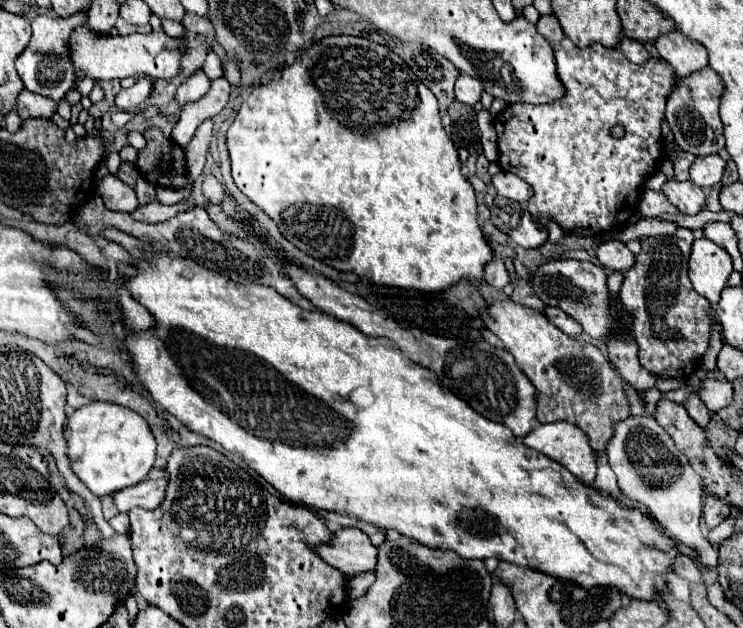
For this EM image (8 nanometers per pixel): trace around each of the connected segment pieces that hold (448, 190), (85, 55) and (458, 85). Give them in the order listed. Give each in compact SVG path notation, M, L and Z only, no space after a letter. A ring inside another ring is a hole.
M327 36L321 42L303 50L293 64L281 68L281 78L251 86L251 96L237 112L235 122L227 130L227 150L231 158L231 176L237 188L257 204L281 230L281 234L305 254L325 262L343 272L355 272L361 278L369 278L373 284L409 288L409 290L447 290L461 278L477 282L483 278L483 266L493 258L493 252L479 228L477 202L473 186L459 170L457 148L447 138L433 92L411 72L411 68L389 48L357 36ZM337 118L345 118L341 124Z
M154 13L150 16L151 34L131 34L131 36L97 36L89 28L75 28L69 38L69 56L77 74L85 74L93 80L115 80L127 76L153 76L153 78L173 78L181 68L179 42L167 38L161 20Z
M461 74L455 82L455 98L463 104L469 104L469 106L477 104L481 100L481 92L483 92L483 84L477 78Z

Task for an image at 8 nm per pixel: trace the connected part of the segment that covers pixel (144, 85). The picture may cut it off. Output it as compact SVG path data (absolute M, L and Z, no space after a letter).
M139 78L137 84L129 90L121 90L115 96L115 108L119 110L137 110L151 94L151 80L149 78Z

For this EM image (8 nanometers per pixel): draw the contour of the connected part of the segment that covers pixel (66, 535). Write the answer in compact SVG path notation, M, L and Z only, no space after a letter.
M69 510L69 518L71 518L71 524L59 534L59 544L61 544L61 550L63 550L63 556L69 556L73 552L79 552L85 548L85 540L83 540L83 520L79 516L77 510Z

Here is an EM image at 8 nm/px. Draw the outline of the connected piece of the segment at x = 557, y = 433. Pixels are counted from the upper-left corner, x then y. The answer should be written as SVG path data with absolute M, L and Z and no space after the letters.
M565 422L539 424L523 438L523 444L563 464L581 482L593 484L597 474L597 456L581 428Z

